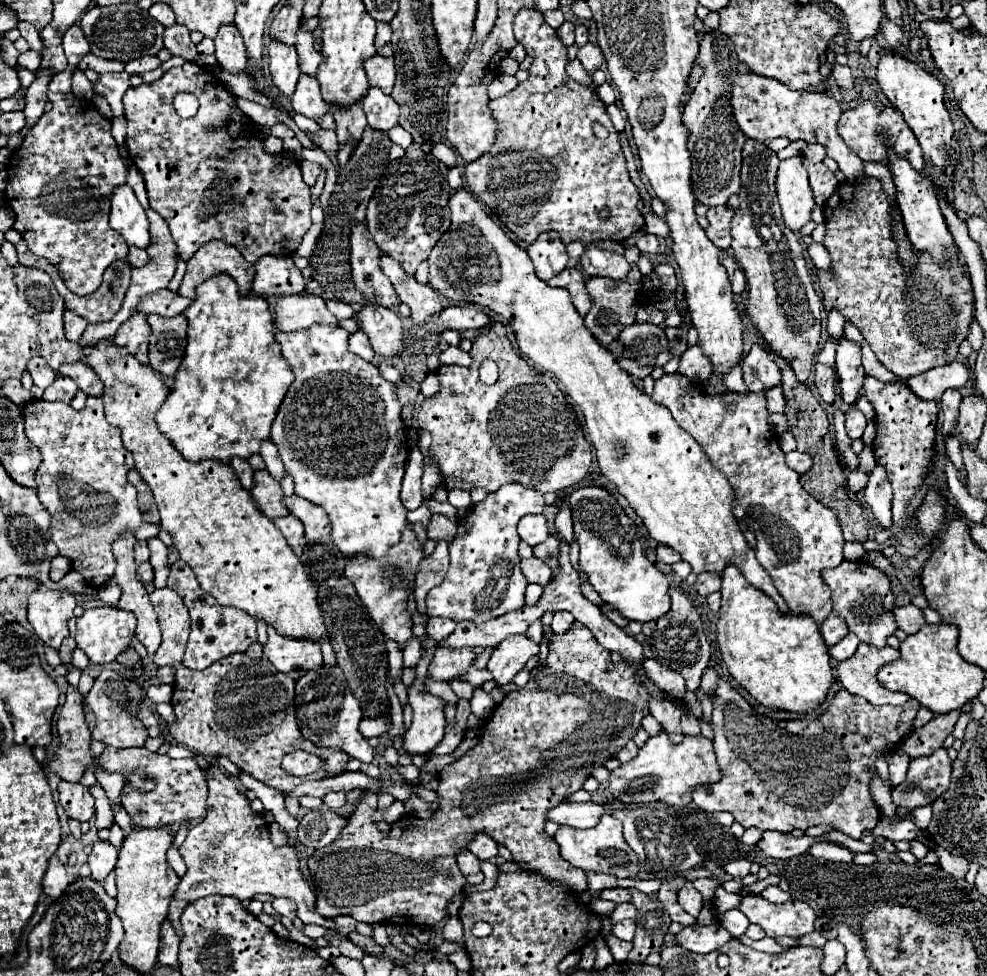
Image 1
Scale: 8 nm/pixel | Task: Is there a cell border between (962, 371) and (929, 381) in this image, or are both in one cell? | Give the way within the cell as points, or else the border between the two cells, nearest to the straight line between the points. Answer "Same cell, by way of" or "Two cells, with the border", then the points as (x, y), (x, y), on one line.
Same cell, by way of (934, 382)

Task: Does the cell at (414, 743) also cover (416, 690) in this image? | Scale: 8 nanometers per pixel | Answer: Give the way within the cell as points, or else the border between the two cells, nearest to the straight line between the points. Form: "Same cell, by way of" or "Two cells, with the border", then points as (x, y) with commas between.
Same cell, by way of (415, 730)

